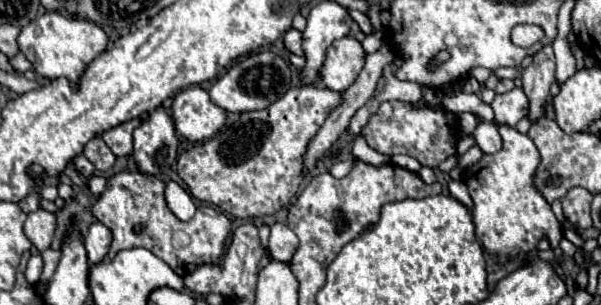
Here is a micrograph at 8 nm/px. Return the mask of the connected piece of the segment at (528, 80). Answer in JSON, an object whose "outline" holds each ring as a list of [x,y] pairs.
{"outline":[[[544,45],[536,55],[532,55],[532,63],[522,71],[522,87],[530,99],[530,121],[544,117],[544,103],[548,99],[550,85],[554,83],[554,53],[552,47]]]}

